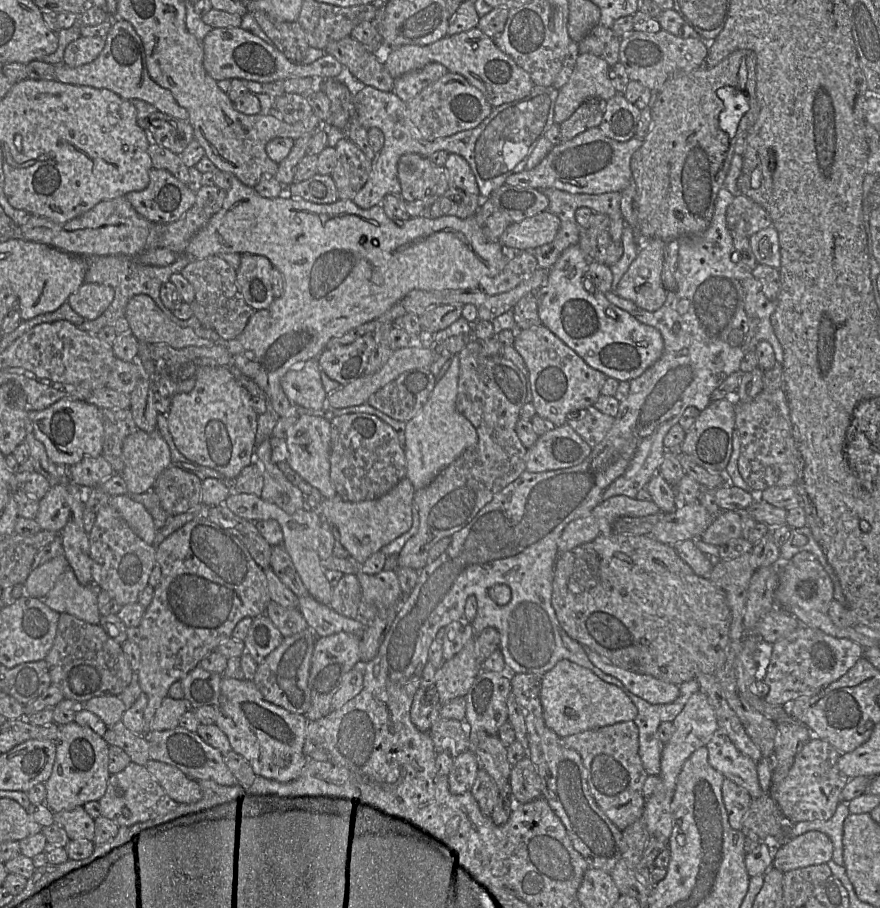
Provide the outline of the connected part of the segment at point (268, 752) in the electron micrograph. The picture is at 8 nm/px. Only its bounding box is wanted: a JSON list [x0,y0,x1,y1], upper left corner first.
[216,677,307,783]

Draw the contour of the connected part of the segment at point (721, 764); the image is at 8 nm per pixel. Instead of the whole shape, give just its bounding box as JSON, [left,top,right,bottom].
[705,729,764,799]

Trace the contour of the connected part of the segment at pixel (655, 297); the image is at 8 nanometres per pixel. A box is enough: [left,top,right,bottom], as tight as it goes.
[613,236,667,312]

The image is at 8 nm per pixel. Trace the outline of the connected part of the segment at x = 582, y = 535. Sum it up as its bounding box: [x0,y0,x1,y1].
[558,495,659,554]

